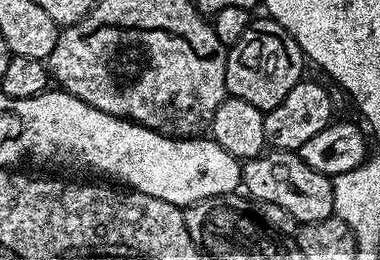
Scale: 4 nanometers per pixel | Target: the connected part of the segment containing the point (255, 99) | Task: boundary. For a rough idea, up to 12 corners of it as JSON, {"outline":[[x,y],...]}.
{"outline":[[278,21],[228,48],[226,93],[274,110],[306,57]]}

